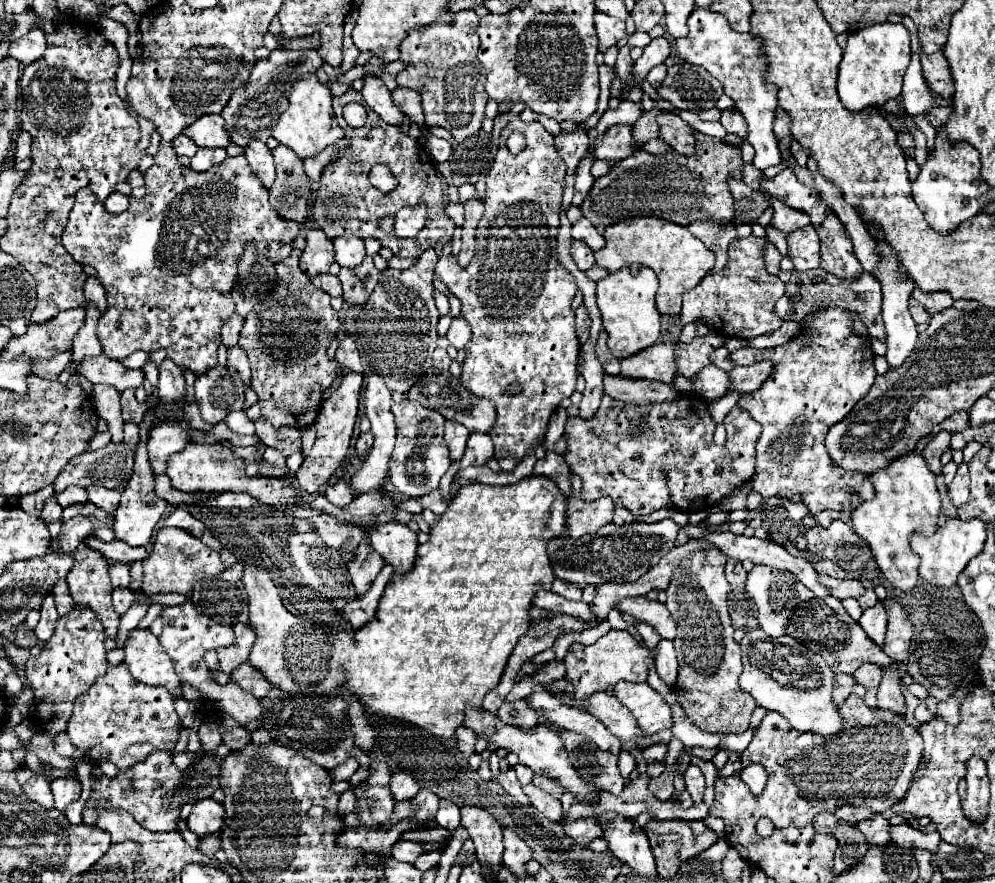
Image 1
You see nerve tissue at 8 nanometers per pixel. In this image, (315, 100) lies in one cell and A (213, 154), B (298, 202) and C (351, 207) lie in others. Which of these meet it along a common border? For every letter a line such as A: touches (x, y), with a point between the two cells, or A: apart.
A: apart
B: touches (292, 150)
C: touches (336, 117)

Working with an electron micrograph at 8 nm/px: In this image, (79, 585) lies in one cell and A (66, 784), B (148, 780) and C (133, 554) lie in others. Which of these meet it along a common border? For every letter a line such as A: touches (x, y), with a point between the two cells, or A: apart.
A: apart
B: apart
C: touches (94, 549)

